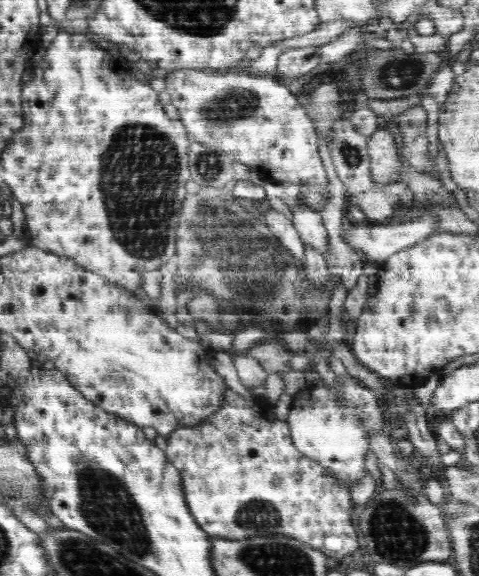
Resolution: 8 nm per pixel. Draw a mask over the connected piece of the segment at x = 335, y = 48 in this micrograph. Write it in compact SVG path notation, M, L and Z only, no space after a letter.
M355 29L335 38L332 42L328 42L328 44L318 46L318 55L320 55L320 60L322 60L322 66L325 63L342 60L346 54L354 52L360 44L369 44L369 46L380 50L395 48L394 44L382 35L372 35L372 33L363 33Z

